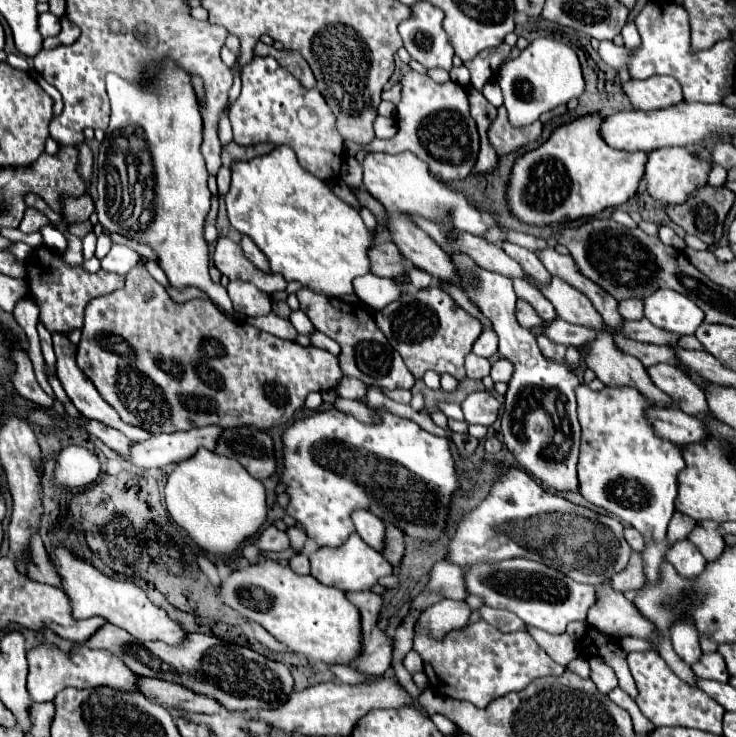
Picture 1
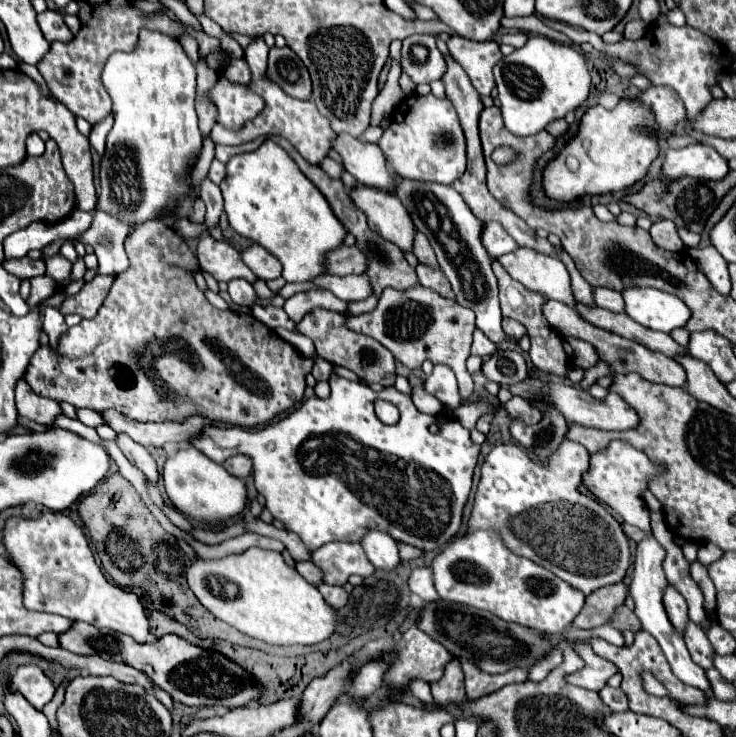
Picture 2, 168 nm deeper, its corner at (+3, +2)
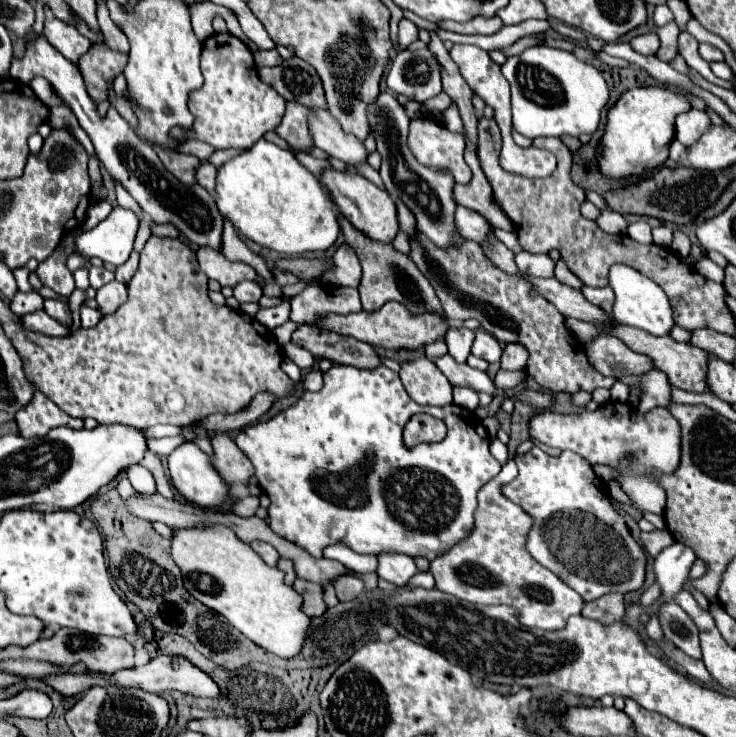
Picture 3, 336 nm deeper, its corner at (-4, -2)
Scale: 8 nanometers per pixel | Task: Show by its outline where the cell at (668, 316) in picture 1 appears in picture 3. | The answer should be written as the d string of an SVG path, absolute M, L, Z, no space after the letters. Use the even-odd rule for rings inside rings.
M615 264L609 272L609 286L615 292L615 306L613 306L613 316L621 324L629 324L635 328L641 328L653 336L667 336L671 328L675 326L673 320L673 308L669 304L667 294L647 276L641 272L625 266L625 264Z

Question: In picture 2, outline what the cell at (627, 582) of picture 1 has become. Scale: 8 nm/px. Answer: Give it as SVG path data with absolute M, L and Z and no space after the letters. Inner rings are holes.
M614 584L614 586L606 586L606 588L598 588L598 592L592 592L586 602L582 612L574 618L574 624L578 628L596 628L602 624L608 624L616 612L616 608L620 608L626 600L626 586Z

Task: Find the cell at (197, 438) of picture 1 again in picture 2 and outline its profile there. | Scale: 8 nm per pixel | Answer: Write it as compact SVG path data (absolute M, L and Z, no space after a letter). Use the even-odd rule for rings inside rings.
M332 372L328 398L308 398L280 422L258 430L240 426L208 426L198 440L192 440L192 444L218 464L222 464L226 456L248 456L254 464L256 490L266 498L266 508L284 524L286 530L296 532L310 552L334 540L360 542L370 530L386 532L396 542L406 542L424 552L434 552L460 530L462 512L480 454L480 446L470 440L470 432L456 418L440 422L438 434L430 434L428 426L434 422L438 422L436 416L418 412L410 396L398 392L394 386L388 386L382 392L372 392L368 386L350 382ZM376 398L384 398L398 406L398 424L386 426L376 418Z

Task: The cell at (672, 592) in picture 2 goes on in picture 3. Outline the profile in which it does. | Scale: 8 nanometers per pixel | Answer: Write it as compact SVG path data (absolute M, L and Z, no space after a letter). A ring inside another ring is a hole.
M681 542L671 544L655 558L655 578L661 588L663 602L675 602L675 596L689 580L689 570L693 562L695 552Z

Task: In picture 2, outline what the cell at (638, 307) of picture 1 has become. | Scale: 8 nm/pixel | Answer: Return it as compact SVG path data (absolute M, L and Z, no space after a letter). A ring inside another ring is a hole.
M594 288L594 304L612 312L624 312L622 294L612 288Z

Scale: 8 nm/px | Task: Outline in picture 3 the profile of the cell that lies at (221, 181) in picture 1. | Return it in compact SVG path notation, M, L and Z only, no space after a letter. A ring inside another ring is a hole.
M203 162L197 170L197 182L215 196L215 182L217 182L217 168L211 162Z

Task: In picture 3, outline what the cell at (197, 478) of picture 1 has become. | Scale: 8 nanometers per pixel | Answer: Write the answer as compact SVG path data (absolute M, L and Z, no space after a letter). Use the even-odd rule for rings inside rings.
M185 442L169 454L169 474L171 474L173 486L179 490L179 494L187 502L191 502L199 508L217 510L219 506L223 506L229 500L229 484L221 478L221 474L217 474L209 456L193 442Z

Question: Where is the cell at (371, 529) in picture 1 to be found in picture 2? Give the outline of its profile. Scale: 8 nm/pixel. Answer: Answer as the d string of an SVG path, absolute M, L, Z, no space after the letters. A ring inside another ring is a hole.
M372 530L362 538L360 544L376 570L384 570L384 572L394 570L400 564L398 544L392 536L378 532L378 530Z

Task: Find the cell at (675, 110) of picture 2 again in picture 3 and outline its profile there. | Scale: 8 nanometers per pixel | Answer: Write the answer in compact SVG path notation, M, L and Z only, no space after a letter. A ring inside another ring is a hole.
M691 108L691 110L677 116L677 120L675 120L675 130L677 130L675 138L689 148L709 126L711 126L709 116L705 116L703 110Z

